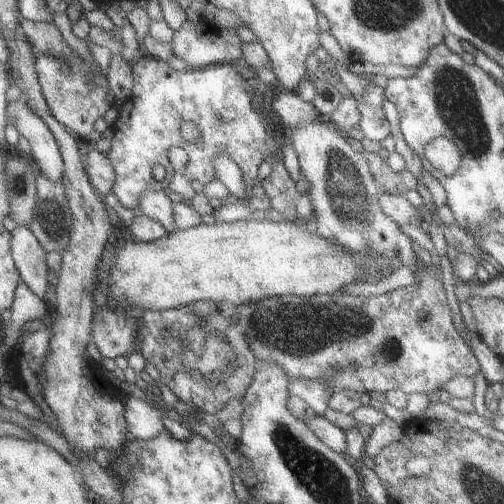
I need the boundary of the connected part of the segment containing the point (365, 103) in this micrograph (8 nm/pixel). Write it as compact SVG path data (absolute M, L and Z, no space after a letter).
M369 85L360 97L353 98L359 113L356 135L377 141L390 135L389 123L382 110L384 90L376 85Z

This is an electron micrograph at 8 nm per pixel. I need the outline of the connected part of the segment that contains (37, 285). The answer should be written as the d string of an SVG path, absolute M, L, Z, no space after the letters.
M17 225L11 230L10 253L20 280L37 298L42 299L53 280L46 267L46 252L29 228Z

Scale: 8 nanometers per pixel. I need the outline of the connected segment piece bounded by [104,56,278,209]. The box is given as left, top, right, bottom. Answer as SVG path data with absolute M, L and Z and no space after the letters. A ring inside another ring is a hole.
M139 56L130 66L130 72L133 79L130 95L117 107L116 117L111 125L113 132L110 138L111 146L108 152L104 152L115 173L110 190L121 206L133 209L144 191L162 191L167 187L169 179L174 174L167 160L167 150L171 146L183 148L186 152L187 161L183 166L182 175L189 182L197 180L202 185L211 182L214 179L212 159L221 153L238 166L247 190L257 183L259 164L267 154L274 153L274 149L265 145L265 139L274 136L274 130L278 125L269 110L253 106L255 90L248 87L247 81L237 73L235 65L217 63L182 70L179 66L172 69L165 61L155 57ZM185 120L191 120L200 132L200 138L195 143L184 141L179 136L179 124ZM156 164L160 164L165 169L165 176L161 181L155 181L151 177L151 170Z

